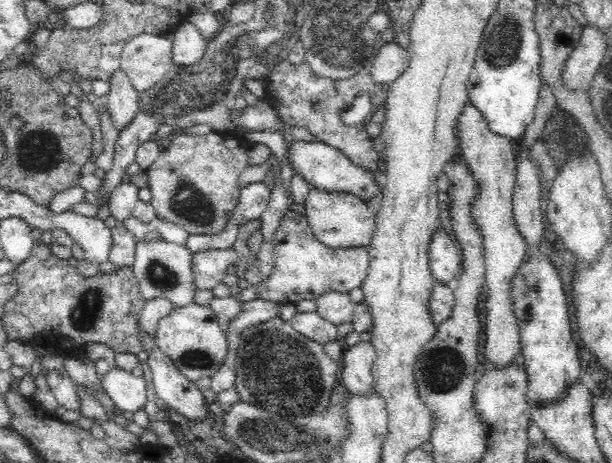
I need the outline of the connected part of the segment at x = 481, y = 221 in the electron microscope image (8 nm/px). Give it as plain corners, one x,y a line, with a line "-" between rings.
468,102
458,116
457,135
459,135
459,151
462,152
465,165
471,177
477,183
477,194
471,200
471,219
482,237
484,251
485,278
487,286
487,302
485,326
485,359
490,364
503,369
520,356
520,332
517,317
512,304
512,280
520,270
528,246
518,232
512,211
512,198
516,183
516,164
514,145
507,137
500,137
491,132
485,117

